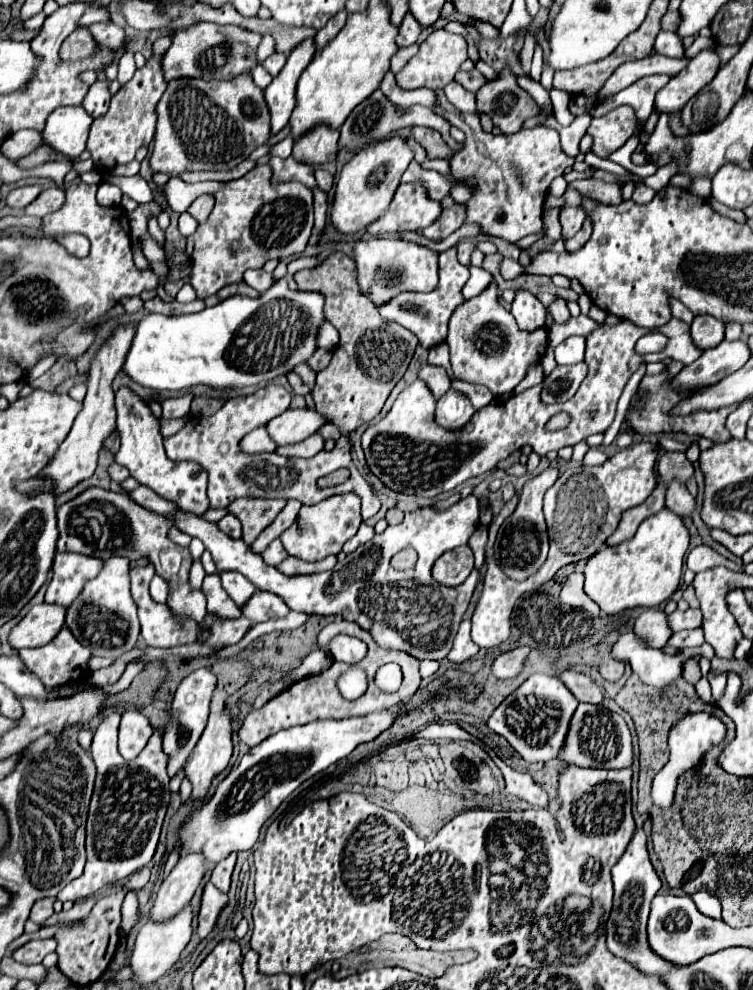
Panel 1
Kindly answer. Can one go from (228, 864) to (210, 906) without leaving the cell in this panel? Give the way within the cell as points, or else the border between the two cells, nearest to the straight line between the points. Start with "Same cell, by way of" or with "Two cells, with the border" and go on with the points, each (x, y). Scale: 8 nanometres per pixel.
Two cells, with the border (211, 881), (221, 892), (224, 892), (227, 895)

